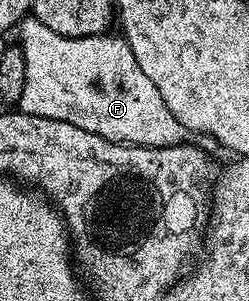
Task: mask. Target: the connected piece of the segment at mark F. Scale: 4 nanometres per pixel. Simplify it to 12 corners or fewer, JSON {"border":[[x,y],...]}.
{"border":[[23,25],[19,112],[117,145],[228,148],[170,115],[123,36]]}

